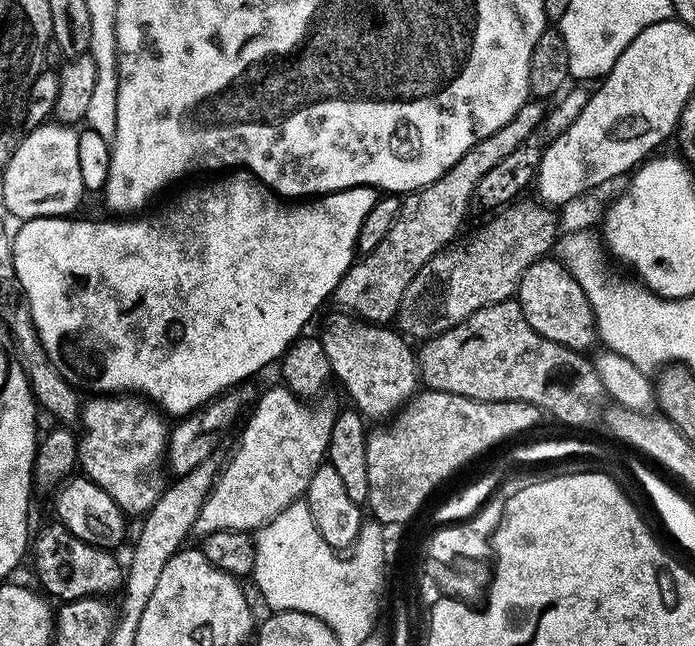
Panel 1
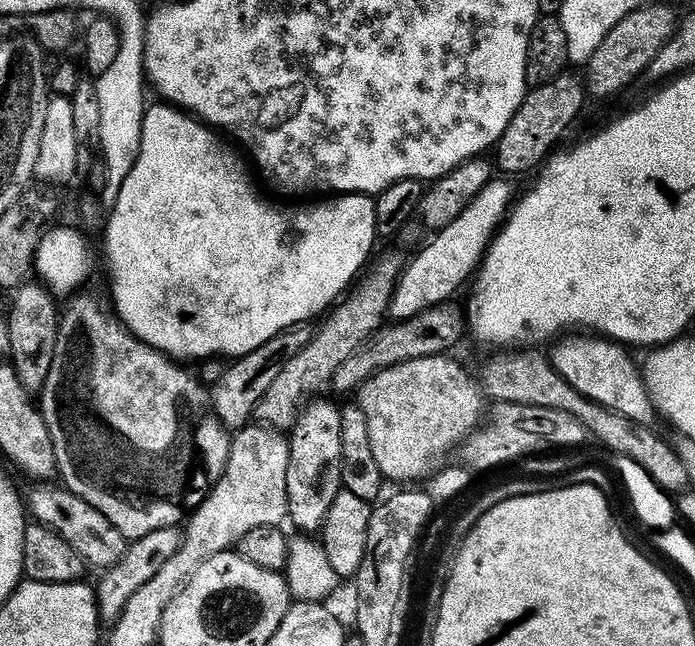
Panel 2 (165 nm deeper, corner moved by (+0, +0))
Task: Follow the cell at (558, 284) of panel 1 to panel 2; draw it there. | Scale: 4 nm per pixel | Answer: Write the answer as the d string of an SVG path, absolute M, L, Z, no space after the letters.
M564 334L552 346L550 359L556 372L562 374L588 400L639 424L655 425L655 420L658 420L657 405L644 384L641 365L632 361L632 356L628 353L631 351L625 345L599 334Z

